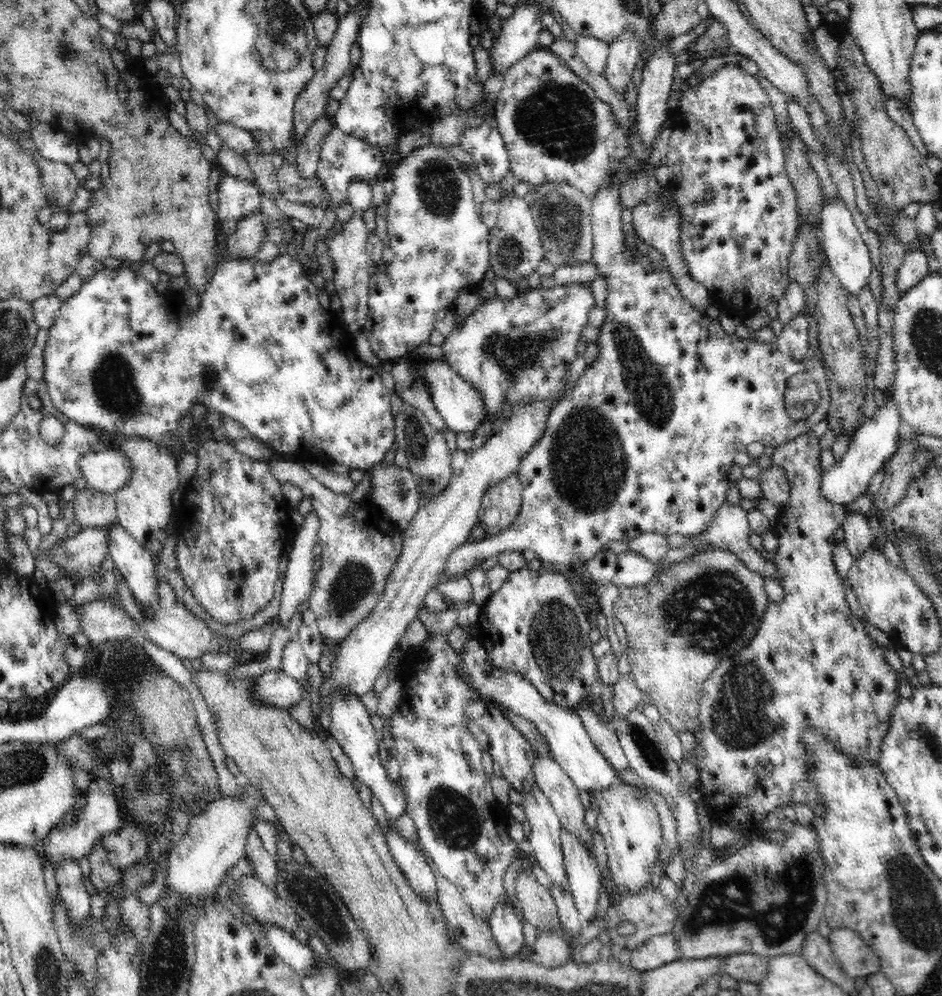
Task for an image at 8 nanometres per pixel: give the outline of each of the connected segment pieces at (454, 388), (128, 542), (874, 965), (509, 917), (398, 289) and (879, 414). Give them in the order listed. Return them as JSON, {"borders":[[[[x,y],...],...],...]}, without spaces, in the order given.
{"borders":[[[[421,358],[417,360],[417,364],[413,372],[413,382],[423,380],[428,387],[430,398],[436,406],[438,413],[446,421],[446,426],[454,433],[468,433],[473,435],[478,427],[487,420],[487,406],[483,397],[479,395],[478,389],[464,380],[449,364],[445,361],[431,360],[430,358]]],[[[118,522],[105,526],[105,532],[115,568],[120,570],[132,595],[140,600],[144,613],[153,613],[158,606],[159,580],[164,579],[154,571],[157,555],[146,551]]],[[[848,928],[832,929],[828,941],[840,967],[854,980],[858,977],[867,978],[879,970],[878,957],[862,943],[856,932]]],[[[504,896],[500,900],[499,906],[495,908],[489,926],[492,930],[494,941],[503,952],[505,958],[516,956],[525,943],[523,926],[516,908],[508,902]]],[[[430,142],[416,147],[398,162],[392,180],[395,187],[387,200],[387,232],[390,232],[389,246],[394,255],[383,272],[369,282],[368,316],[363,326],[373,352],[385,364],[401,360],[429,340],[434,330],[434,314],[450,306],[460,290],[480,284],[490,262],[490,229],[476,212],[470,176],[462,169],[462,163],[452,157],[448,147]]],[[[893,400],[888,401],[882,408],[878,408],[872,418],[864,420],[842,459],[835,461],[830,470],[823,470],[823,496],[834,504],[846,506],[854,502],[861,494],[866,493],[872,477],[886,465],[886,460],[896,454],[900,433],[906,430],[904,422],[900,419],[900,410]]]]}

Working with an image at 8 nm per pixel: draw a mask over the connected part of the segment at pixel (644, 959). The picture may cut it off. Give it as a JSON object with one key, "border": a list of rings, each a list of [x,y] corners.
{"border":[[[672,932],[654,936],[633,950],[630,964],[634,971],[643,974],[665,966],[678,959],[678,945],[675,943]]]}

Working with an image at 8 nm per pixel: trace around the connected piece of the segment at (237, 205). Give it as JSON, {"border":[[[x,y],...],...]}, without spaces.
{"border":[[[226,176],[220,182],[220,204],[218,203],[217,222],[233,219],[242,221],[260,209],[260,190],[257,183],[241,180],[236,176]]]}

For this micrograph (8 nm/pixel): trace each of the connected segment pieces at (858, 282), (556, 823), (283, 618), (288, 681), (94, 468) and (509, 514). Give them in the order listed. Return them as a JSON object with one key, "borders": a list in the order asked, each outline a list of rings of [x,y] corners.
{"borders":[[[[824,202],[824,208],[821,208],[820,212],[820,229],[822,244],[828,257],[828,265],[847,294],[859,297],[860,292],[870,282],[873,266],[870,259],[870,249],[861,237],[847,205],[842,202]]],[[[536,783],[524,796],[524,804],[521,806],[525,808],[531,826],[529,840],[536,862],[550,875],[550,880],[572,898],[560,847],[560,819]]],[[[310,510],[301,527],[296,529],[294,542],[288,546],[289,560],[280,601],[279,624],[288,629],[298,606],[306,600],[313,589],[312,566],[318,556],[317,533],[320,519]]],[[[267,670],[259,676],[255,686],[256,701],[266,701],[279,708],[298,706],[305,699],[305,683],[294,680],[283,670]]],[[[120,451],[90,452],[82,456],[78,465],[88,489],[106,494],[113,494],[124,486],[132,472],[126,457]]],[[[515,473],[500,480],[498,484],[490,486],[484,492],[478,512],[479,522],[482,522],[482,517],[488,512],[488,508],[497,508],[500,512],[496,526],[483,524],[487,536],[494,536],[496,533],[502,532],[516,520],[520,514],[522,496],[523,485],[518,481]]]]}

